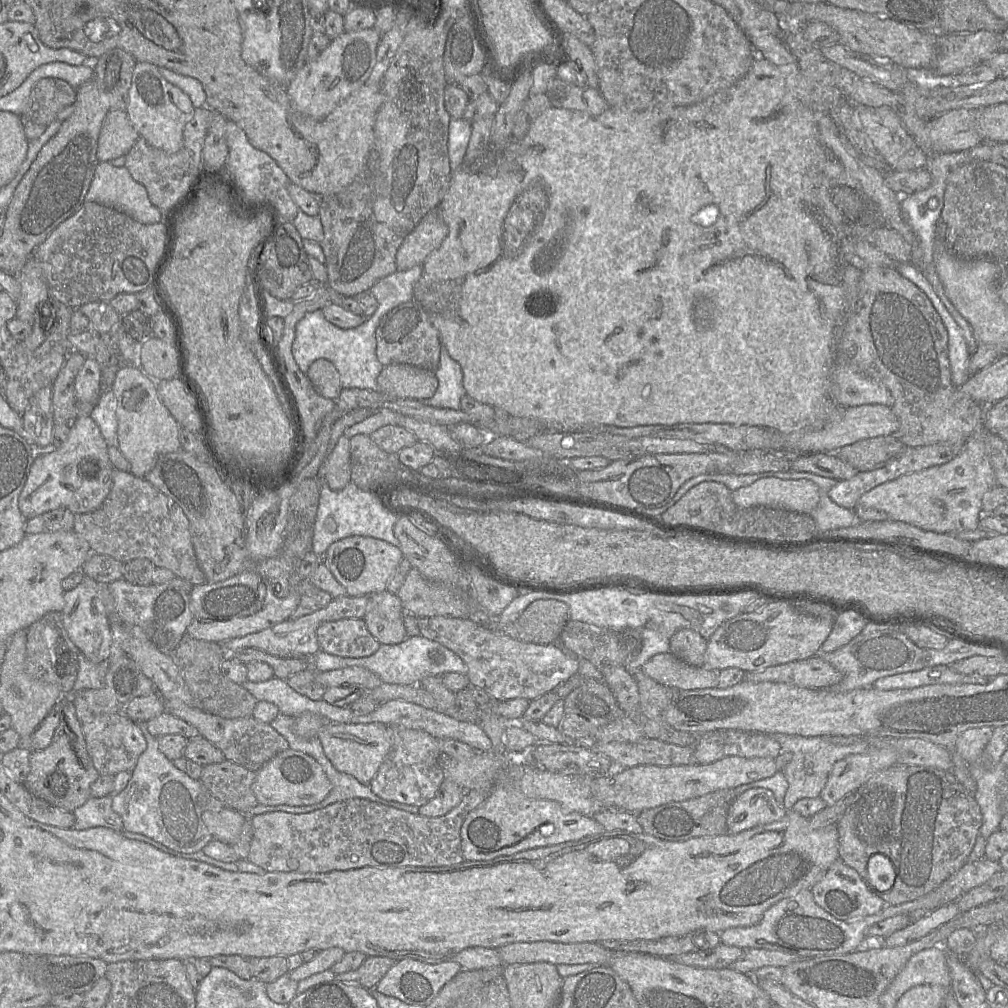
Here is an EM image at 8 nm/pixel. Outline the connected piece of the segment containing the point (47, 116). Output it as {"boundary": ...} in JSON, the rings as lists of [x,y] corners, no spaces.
{"boundary":[[[45,77],[39,80],[31,90],[28,102],[20,115],[24,122],[30,121],[49,126],[58,114],[76,100],[76,89],[60,78]]]}

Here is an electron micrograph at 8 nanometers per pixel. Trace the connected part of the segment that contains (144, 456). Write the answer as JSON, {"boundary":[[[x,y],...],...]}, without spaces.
{"boundary":[[[122,364],[112,390],[117,400],[118,448],[131,465],[131,473],[144,478],[160,455],[181,448],[179,423],[158,397],[156,381],[137,366]]]}

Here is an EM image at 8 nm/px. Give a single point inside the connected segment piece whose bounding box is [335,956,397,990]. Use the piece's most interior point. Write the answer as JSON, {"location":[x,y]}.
{"location":[372,970]}

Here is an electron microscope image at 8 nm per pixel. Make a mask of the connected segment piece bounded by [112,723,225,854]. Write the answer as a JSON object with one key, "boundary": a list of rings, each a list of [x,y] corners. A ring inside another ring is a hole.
{"boundary":[[[147,723],[136,724],[146,740],[147,747],[138,758],[127,786],[119,794],[114,795],[112,800],[112,810],[122,819],[122,831],[144,835],[169,849],[184,854],[203,850],[213,840],[203,822],[203,813],[206,811],[219,812],[225,808],[224,805],[212,797],[199,780],[193,780],[187,774],[178,770],[173,762],[160,752],[157,739],[148,732]]]}

